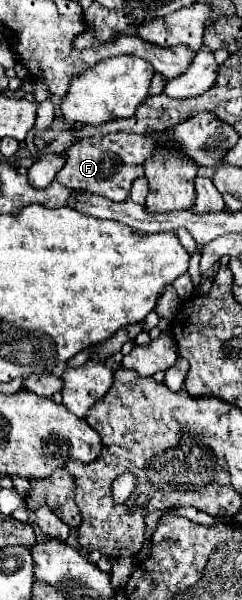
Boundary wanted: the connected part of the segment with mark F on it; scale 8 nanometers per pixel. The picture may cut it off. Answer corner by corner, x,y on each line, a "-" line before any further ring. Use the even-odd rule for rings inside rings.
127,132
81,138
67,150
67,162
55,180
71,190
93,192
113,202
123,202
129,196
133,180
143,174
141,168
143,160
151,156
153,150
155,150
155,142
149,136
137,136

